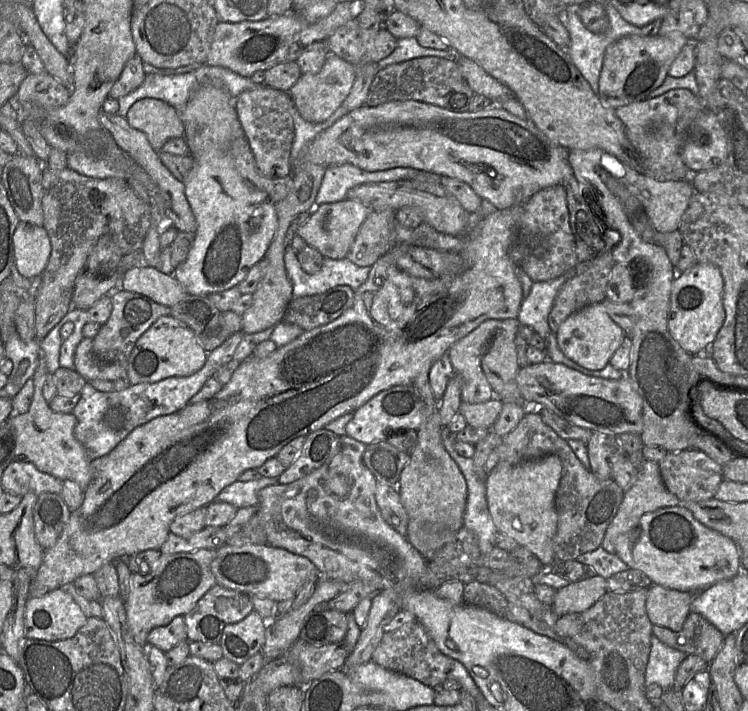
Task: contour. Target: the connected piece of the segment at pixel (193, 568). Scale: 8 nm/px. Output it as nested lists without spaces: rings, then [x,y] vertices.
[[[205,549],[174,554],[160,553],[148,574],[133,573],[129,596],[124,606],[130,631],[140,645],[147,645],[147,636],[153,628],[169,624],[176,616],[188,614],[217,584],[210,568],[215,557],[216,550]]]

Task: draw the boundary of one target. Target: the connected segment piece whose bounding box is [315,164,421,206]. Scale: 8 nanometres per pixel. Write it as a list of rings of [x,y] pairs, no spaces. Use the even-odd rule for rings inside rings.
[[[352,164],[327,167],[318,190],[315,206],[335,203],[347,199],[348,191],[358,185],[399,180],[412,180],[420,170],[414,168],[392,168],[384,171],[368,172]]]

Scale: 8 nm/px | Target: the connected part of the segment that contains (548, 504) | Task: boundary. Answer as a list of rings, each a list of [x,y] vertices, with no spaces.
[[[550,454],[512,466],[498,462],[485,482],[487,505],[497,531],[530,550],[545,566],[555,561],[553,539],[558,515],[555,496],[562,475],[562,462]]]

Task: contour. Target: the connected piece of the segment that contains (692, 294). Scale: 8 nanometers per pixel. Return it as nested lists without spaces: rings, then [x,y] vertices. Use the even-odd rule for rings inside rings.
[[[697,263],[676,275],[672,282],[668,312],[668,330],[680,346],[692,355],[711,346],[725,320],[723,307],[724,282],[719,268]]]

